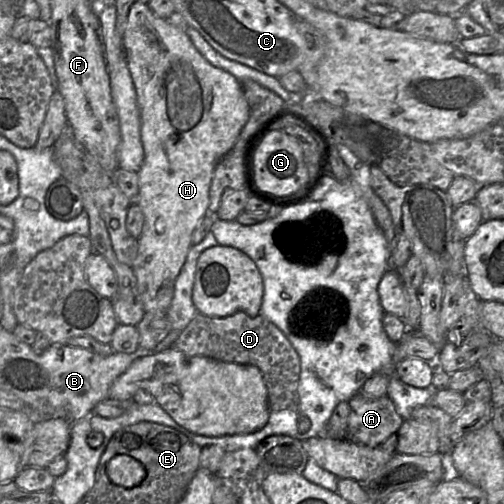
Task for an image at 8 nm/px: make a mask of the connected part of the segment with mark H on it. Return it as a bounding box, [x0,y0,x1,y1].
[122,1,250,313]

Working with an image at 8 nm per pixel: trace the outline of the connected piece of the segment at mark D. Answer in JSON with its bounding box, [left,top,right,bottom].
[173,312,299,411]

